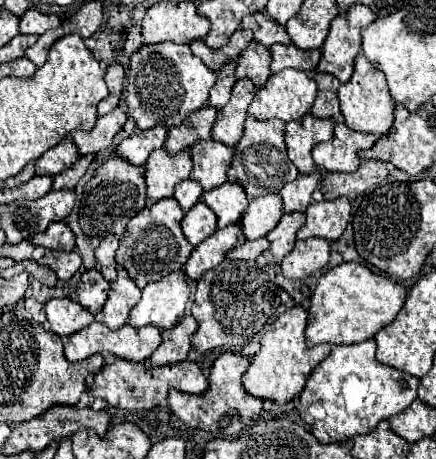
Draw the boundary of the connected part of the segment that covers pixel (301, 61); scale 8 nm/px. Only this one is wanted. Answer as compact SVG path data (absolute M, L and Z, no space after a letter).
M275 44L275 46L271 46L271 52L273 52L271 72L281 72L285 68L297 68L297 70L309 72L319 62L319 52L315 52L315 58L313 58L311 50L303 52L301 48L293 48L293 44L289 44L289 46Z

